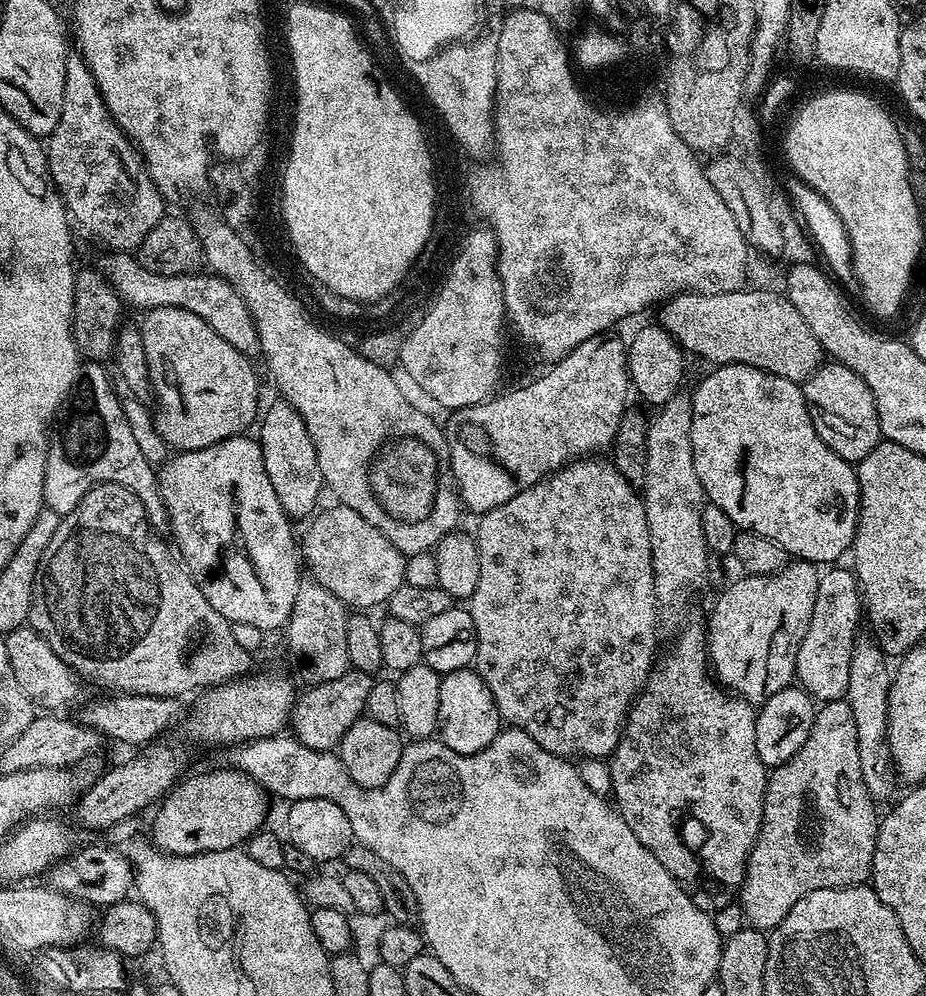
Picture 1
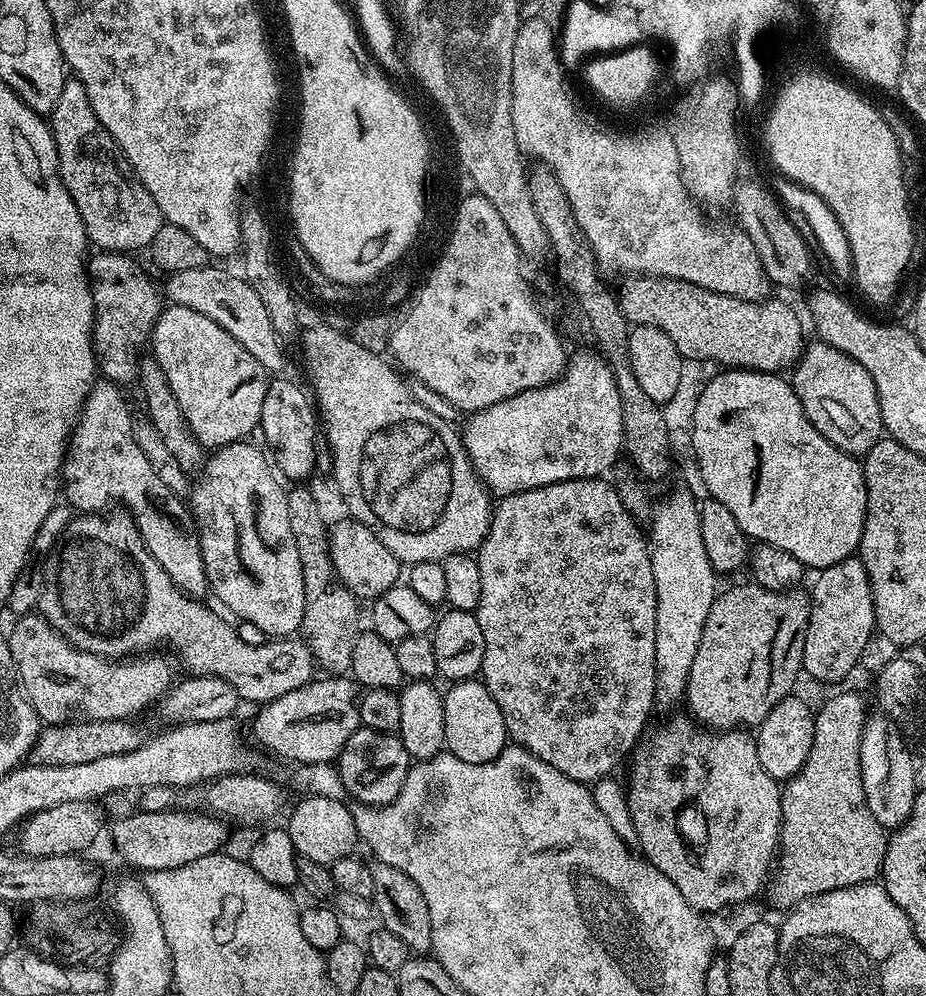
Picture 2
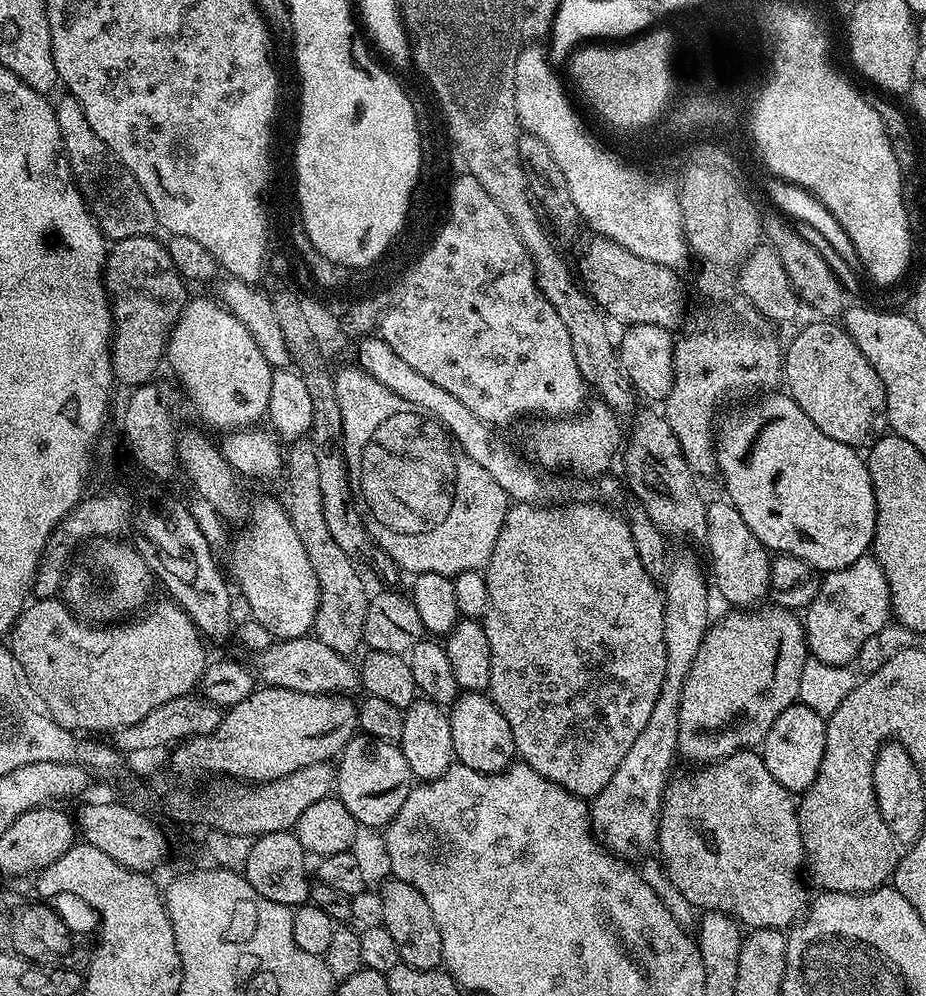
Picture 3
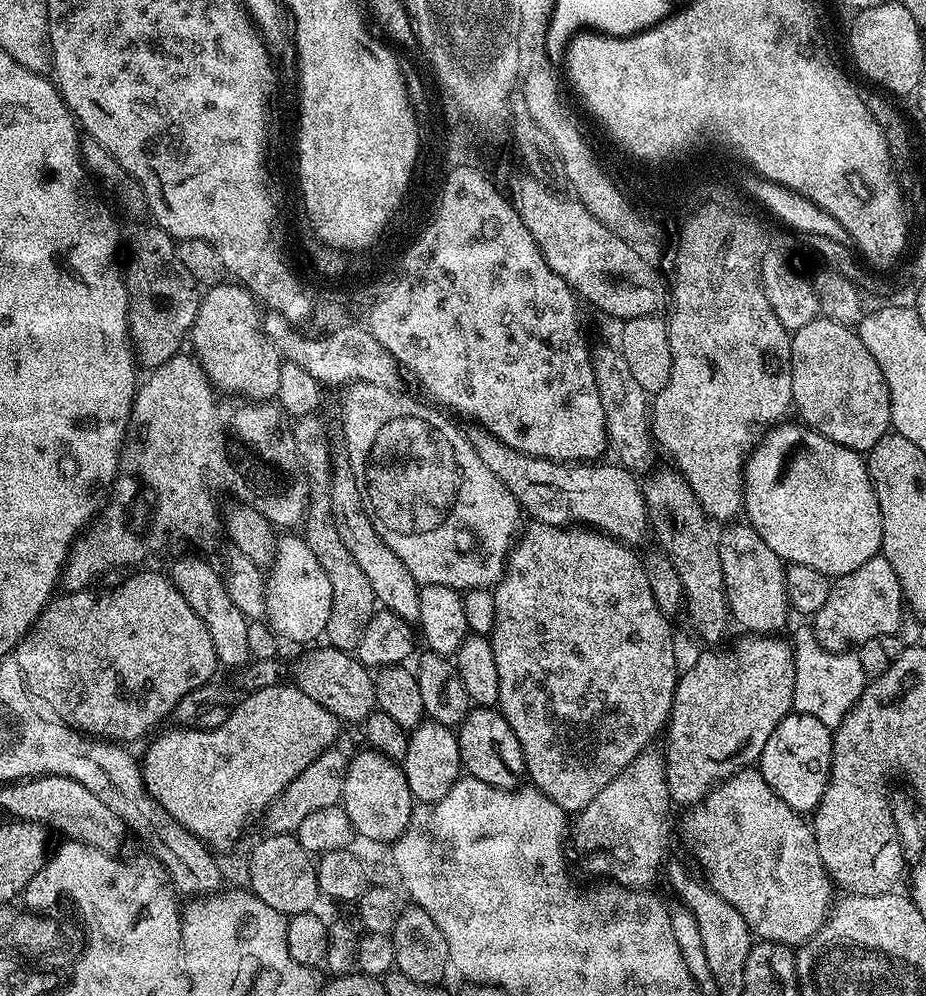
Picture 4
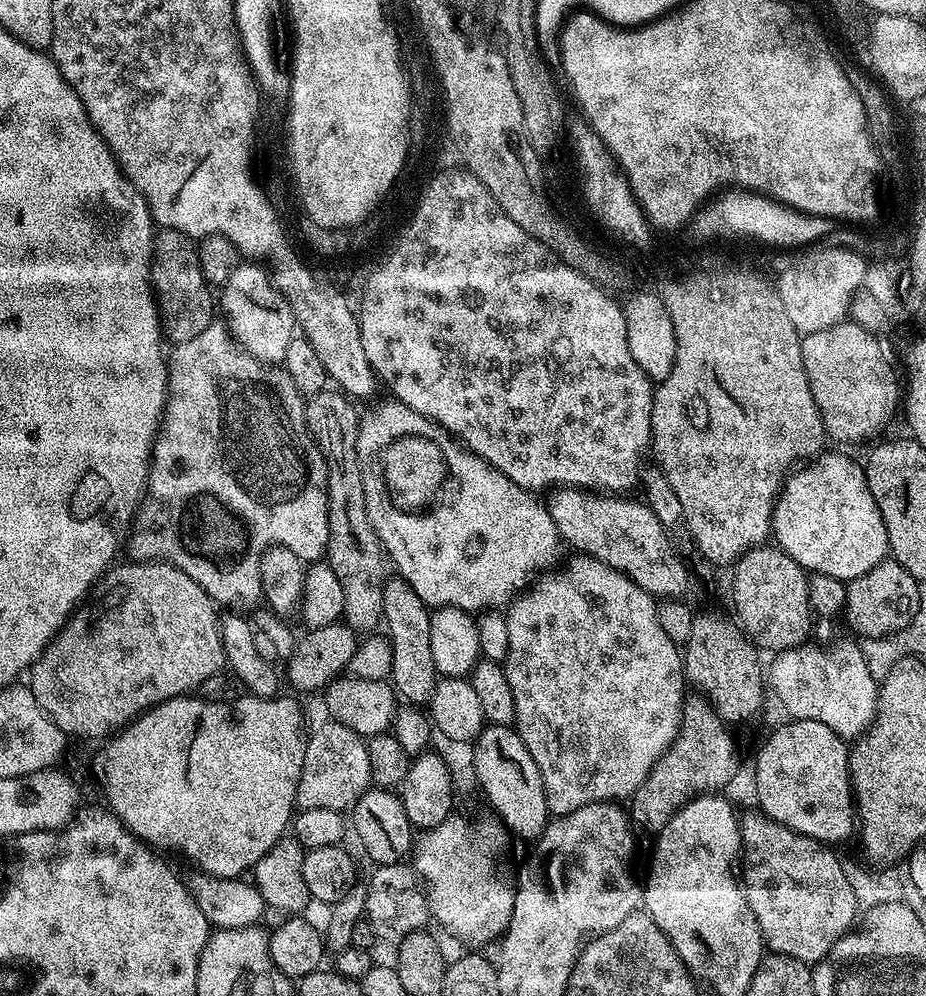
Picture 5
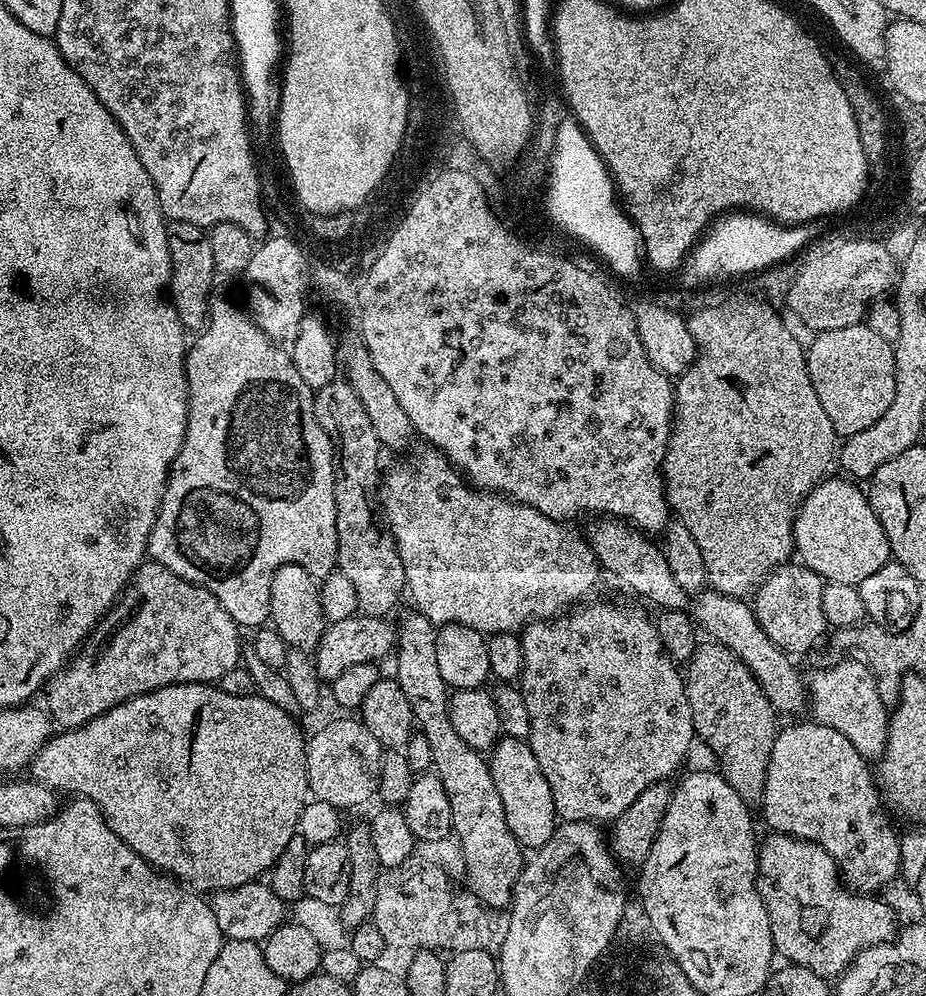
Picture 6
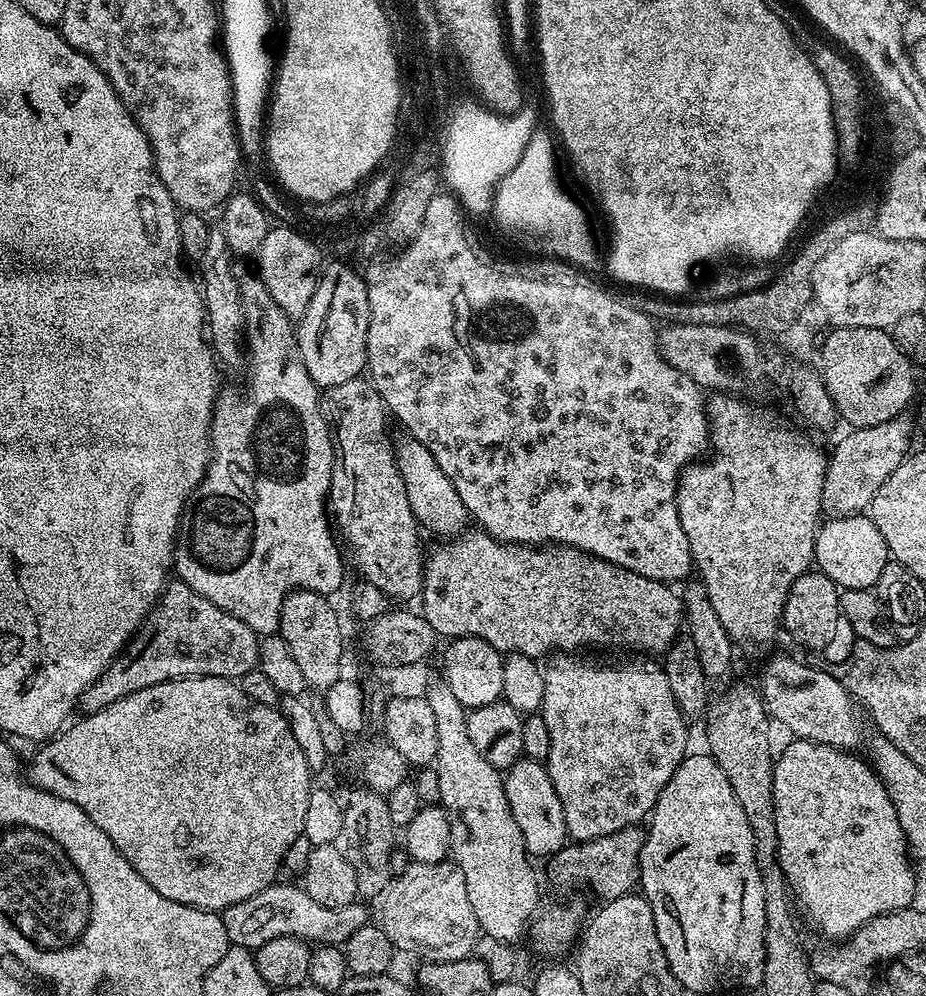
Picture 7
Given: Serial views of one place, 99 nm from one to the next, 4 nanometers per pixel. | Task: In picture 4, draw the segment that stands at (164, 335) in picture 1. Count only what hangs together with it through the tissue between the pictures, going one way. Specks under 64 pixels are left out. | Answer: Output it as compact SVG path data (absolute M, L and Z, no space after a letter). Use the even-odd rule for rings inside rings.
M225 282L207 289L201 295L197 318L190 333L190 344L191 342L193 348L191 351L200 360L212 383L225 393L267 400L275 397L282 357L279 350L273 346L271 338L264 332L261 305L243 284Z

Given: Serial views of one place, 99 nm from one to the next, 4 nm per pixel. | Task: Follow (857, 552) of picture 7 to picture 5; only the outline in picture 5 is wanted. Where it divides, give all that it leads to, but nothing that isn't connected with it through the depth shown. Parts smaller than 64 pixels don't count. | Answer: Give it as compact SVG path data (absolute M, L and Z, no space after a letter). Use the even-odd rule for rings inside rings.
M827 452L809 459L805 468L797 467L785 479L772 510L771 535L774 540L776 536L775 543L779 548L809 573L830 574L830 578L847 582L866 574L866 570L874 570L874 566L889 555L886 522L882 522L882 510L878 510L874 494L870 494L863 463L840 452Z

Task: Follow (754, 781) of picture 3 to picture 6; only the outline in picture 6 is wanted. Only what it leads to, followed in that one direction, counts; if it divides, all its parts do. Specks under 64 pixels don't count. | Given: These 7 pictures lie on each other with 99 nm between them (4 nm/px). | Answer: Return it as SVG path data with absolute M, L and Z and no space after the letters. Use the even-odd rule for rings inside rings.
M772 832L761 839L756 853L756 888L764 899L770 918L772 947L785 956L788 964L801 964L814 970L814 974L825 978L839 977L842 962L853 960L862 949L870 944L883 944L893 939L898 932L896 916L884 900L876 900L875 895L861 894L849 890L843 879L836 860L809 840L800 840L797 836L788 836L784 832Z

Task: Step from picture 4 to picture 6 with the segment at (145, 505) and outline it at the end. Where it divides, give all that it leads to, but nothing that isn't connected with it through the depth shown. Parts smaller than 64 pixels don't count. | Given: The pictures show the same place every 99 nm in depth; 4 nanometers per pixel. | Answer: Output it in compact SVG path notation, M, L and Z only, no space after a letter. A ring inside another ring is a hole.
M219 290L213 291L208 304L210 315L207 317L206 323L203 325L200 337L196 341L189 343L186 348L184 357L184 369L188 375L188 421L186 422L186 430L184 431L184 441L178 450L178 454L172 460L172 467L168 470L168 480L164 483L164 493L160 499L160 508L156 512L156 521L154 522L150 534L148 535L147 555L151 557L155 563L166 566L166 570L174 570L174 574L178 574L178 578L182 578L191 584L202 586L206 590L210 590L210 594L214 594L214 598L218 598L218 602L222 602L222 610L226 610L226 614L230 614L230 618L234 618L234 622L244 630L256 630L261 626L267 625L270 620L270 578L274 574L274 570L278 570L280 564L300 564L306 569L310 575L317 578L329 576L336 568L336 555L338 554L338 530L336 529L336 503L334 502L334 482L336 481L336 458L332 450L332 439L326 434L326 430L322 430L322 426L318 422L318 418L314 414L314 402L312 397L314 390L310 386L306 386L306 382L302 382L302 374L298 374L298 370L294 366L291 355L287 351L284 352L277 341L269 338L257 324L252 320L251 315L247 311L236 309L236 304L224 292Z

